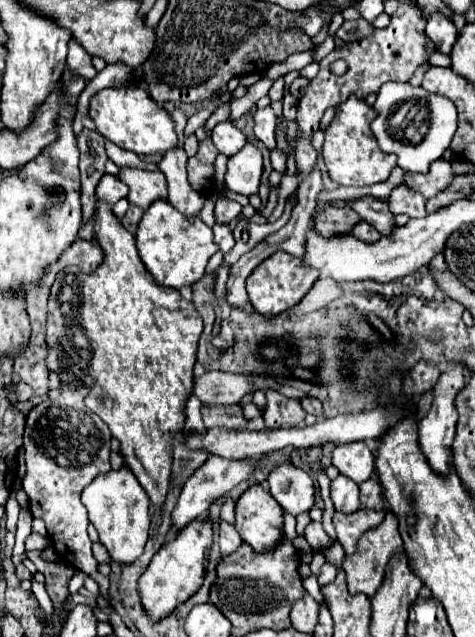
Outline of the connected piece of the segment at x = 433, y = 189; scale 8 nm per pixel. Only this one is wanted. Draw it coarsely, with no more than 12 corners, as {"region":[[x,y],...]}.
{"region":[[444,159],[432,163],[426,175],[406,173],[404,185],[432,199],[454,179]]}

